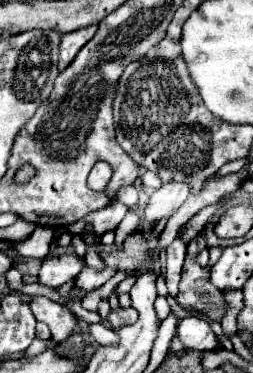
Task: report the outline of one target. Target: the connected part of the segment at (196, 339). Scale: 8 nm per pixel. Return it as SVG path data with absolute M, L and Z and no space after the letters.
M200 316L182 318L178 324L178 338L186 348L194 348L194 350L214 350L218 344L212 326L208 324L206 318Z

